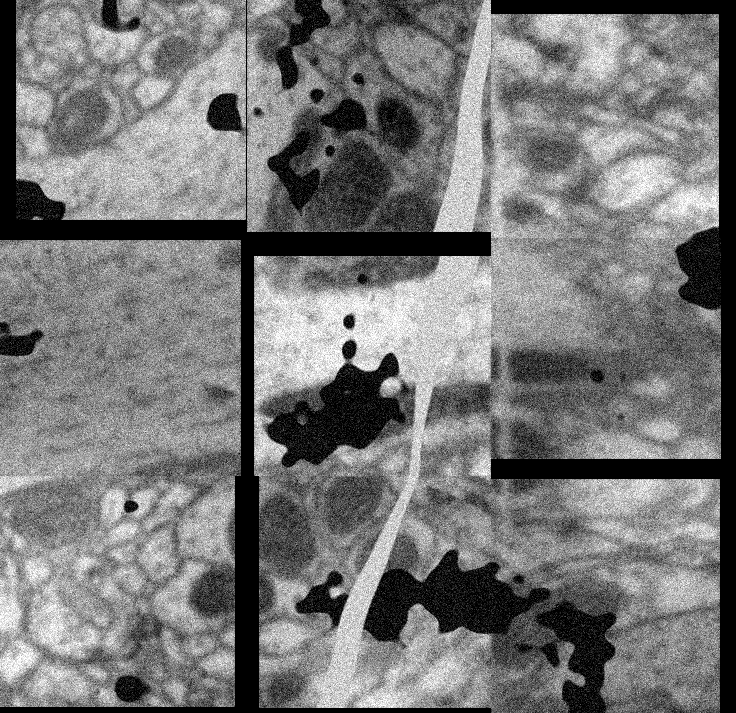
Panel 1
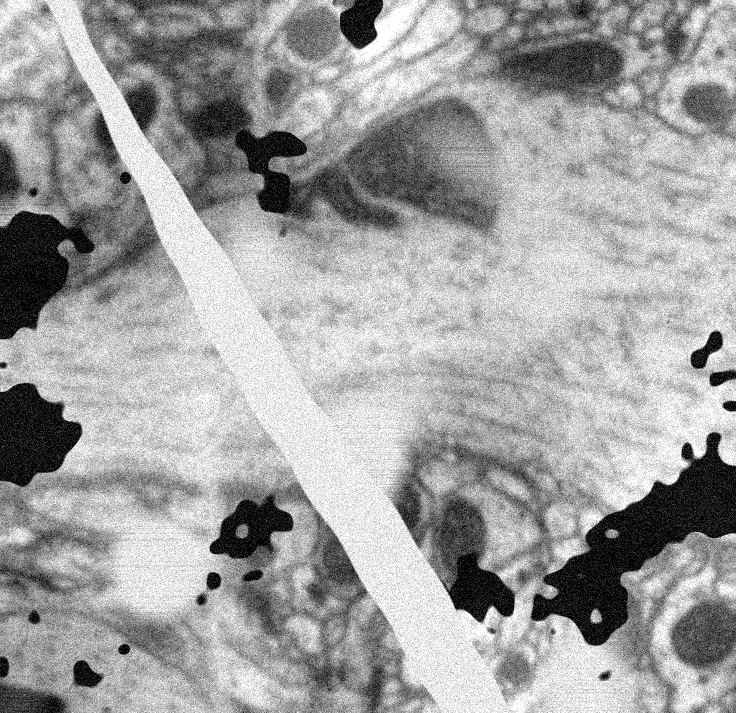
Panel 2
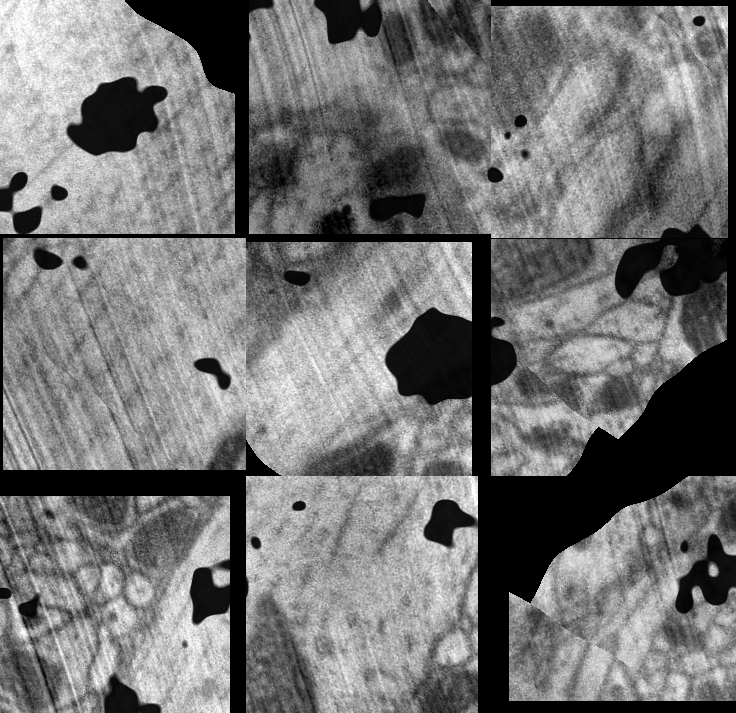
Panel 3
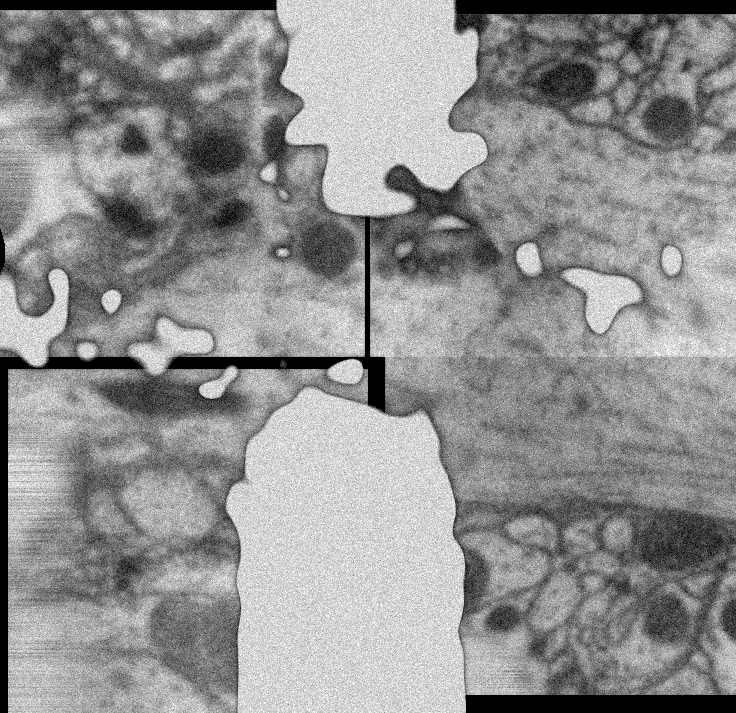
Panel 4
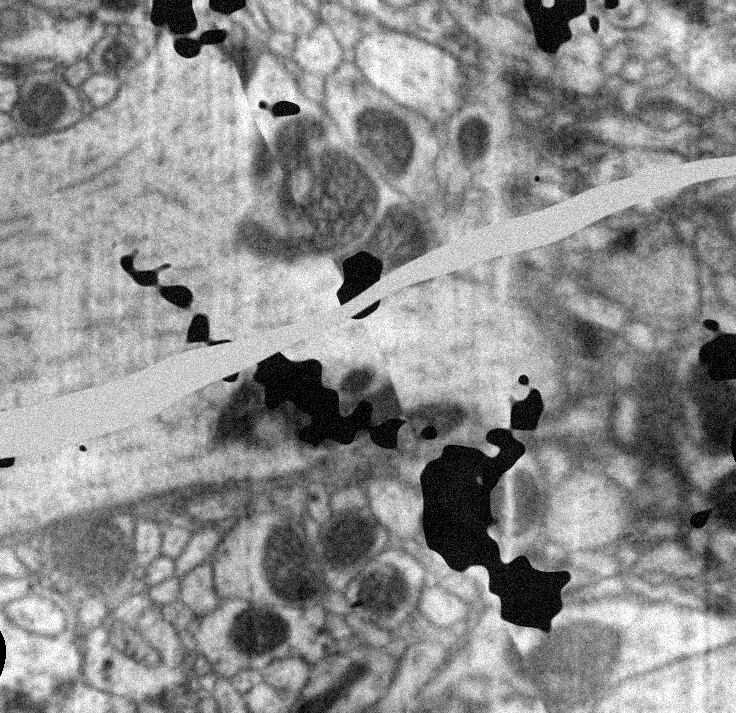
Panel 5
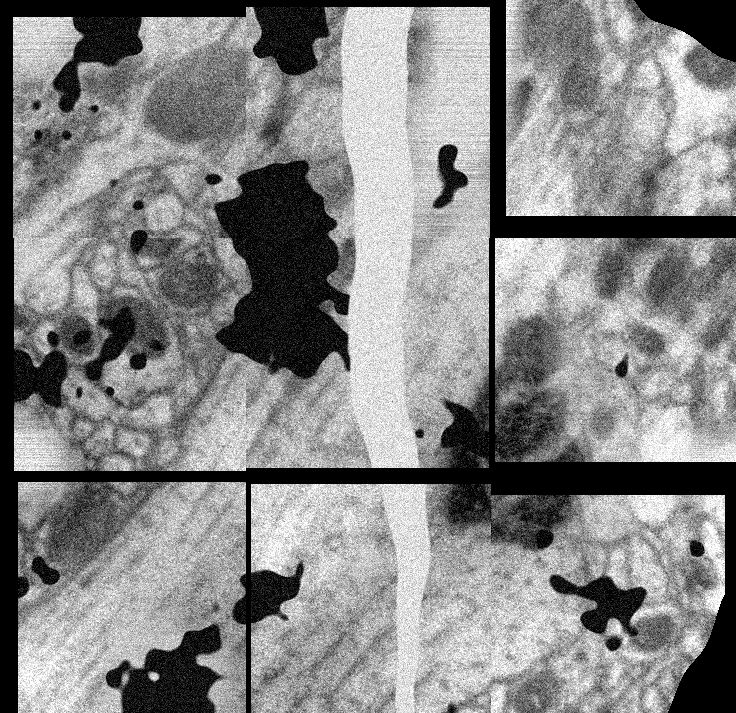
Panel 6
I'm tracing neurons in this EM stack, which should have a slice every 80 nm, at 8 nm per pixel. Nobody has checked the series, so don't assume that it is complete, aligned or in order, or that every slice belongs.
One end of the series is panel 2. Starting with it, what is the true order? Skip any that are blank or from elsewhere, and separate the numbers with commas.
2, 3, 4, 6, 1, 5

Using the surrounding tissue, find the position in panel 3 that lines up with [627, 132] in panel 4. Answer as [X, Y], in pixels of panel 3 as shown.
[466, 598]

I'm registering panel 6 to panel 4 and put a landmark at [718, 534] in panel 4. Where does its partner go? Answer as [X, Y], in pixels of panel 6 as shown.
[63, 558]

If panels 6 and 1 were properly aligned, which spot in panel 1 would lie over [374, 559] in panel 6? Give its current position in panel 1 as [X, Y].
[194, 272]

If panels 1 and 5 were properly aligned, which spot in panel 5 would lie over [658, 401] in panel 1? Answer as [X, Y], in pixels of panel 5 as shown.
[633, 448]

